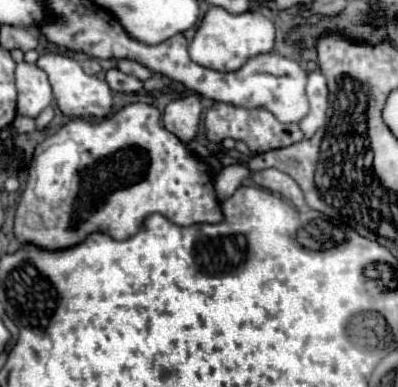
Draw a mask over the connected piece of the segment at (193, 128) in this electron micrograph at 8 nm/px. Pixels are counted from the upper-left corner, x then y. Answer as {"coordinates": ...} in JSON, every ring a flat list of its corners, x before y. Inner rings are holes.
{"coordinates":[[187,93,182,99,168,103,164,109,164,127,172,131,182,141,192,141,198,132,200,114,203,112,201,98,195,93]]}

